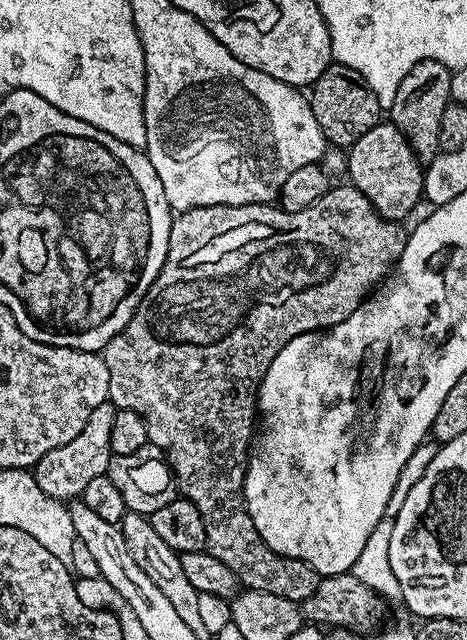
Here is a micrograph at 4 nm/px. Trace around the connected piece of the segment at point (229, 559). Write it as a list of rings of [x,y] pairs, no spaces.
[[[343,182],[340,188],[328,187],[327,193],[313,202],[305,210],[285,212],[278,206],[271,204],[246,204],[245,206],[205,206],[204,208],[191,208],[187,212],[180,212],[172,219],[169,230],[169,250],[163,263],[163,269],[157,274],[153,286],[141,298],[133,318],[112,338],[101,353],[105,366],[109,370],[109,390],[107,391],[110,403],[116,409],[128,408],[137,414],[145,422],[147,439],[156,444],[163,452],[171,474],[175,478],[178,491],[186,500],[197,506],[201,513],[201,519],[205,521],[205,538],[207,539],[206,551],[213,557],[220,559],[233,572],[240,585],[247,590],[261,590],[265,594],[277,594],[277,598],[289,598],[294,604],[302,605],[305,598],[317,590],[320,582],[320,574],[313,570],[305,562],[297,558],[289,558],[277,554],[257,534],[257,526],[253,526],[253,518],[247,509],[247,503],[243,497],[243,483],[247,473],[247,461],[253,448],[253,437],[257,431],[257,397],[259,384],[263,380],[265,370],[277,358],[281,346],[293,338],[297,338],[306,332],[317,332],[331,328],[337,322],[345,322],[357,306],[376,291],[392,275],[393,269],[398,265],[401,254],[407,245],[409,233],[403,228],[402,223],[386,220],[373,210],[369,198],[361,194],[361,190],[351,187],[350,183]]]

